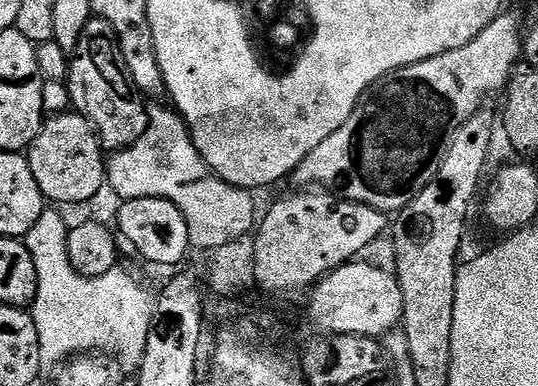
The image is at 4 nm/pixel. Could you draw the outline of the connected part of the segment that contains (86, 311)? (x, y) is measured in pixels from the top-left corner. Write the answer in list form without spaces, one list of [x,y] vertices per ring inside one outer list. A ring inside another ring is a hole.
[[[45,209],[41,217],[37,217],[37,225],[29,229],[25,242],[29,253],[33,253],[33,265],[37,265],[37,297],[29,310],[37,325],[37,333],[41,337],[41,357],[44,364],[59,363],[63,365],[72,357],[83,357],[88,353],[102,353],[104,356],[116,355],[123,363],[137,365],[143,359],[147,338],[151,332],[151,323],[155,319],[154,294],[150,295],[143,287],[135,283],[119,283],[118,270],[105,273],[101,277],[85,277],[77,273],[69,261],[67,252],[67,232],[69,223],[66,223],[55,209]]]

